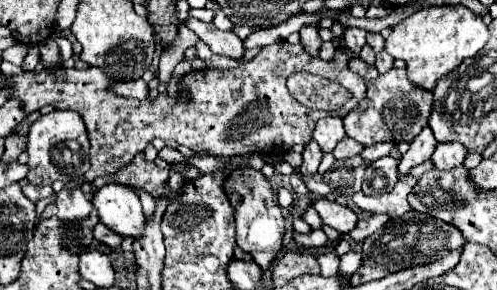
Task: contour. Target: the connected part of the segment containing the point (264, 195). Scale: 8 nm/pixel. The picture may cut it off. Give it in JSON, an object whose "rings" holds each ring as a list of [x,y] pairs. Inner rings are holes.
{"rings":[[[251,167],[237,169],[227,177],[225,183],[227,197],[235,207],[235,223],[237,223],[237,245],[251,255],[251,259],[265,271],[273,265],[275,255],[281,249],[283,233],[285,233],[285,219],[281,207],[277,203],[277,195],[269,183],[269,179]]]}

